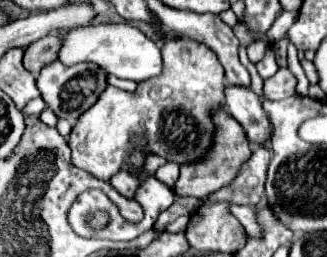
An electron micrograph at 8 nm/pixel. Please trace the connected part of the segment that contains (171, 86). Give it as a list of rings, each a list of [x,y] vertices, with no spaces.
[[[178,38],[178,40],[164,42],[160,76],[138,82],[138,88],[134,92],[124,92],[120,88],[108,86],[98,96],[96,104],[92,108],[88,108],[76,120],[70,140],[68,140],[70,150],[72,150],[72,164],[78,168],[84,168],[86,172],[92,172],[100,180],[108,180],[112,174],[116,174],[122,168],[122,162],[130,150],[130,138],[134,134],[146,136],[150,154],[160,154],[176,164],[198,160],[200,156],[204,156],[206,148],[210,148],[210,140],[212,140],[210,112],[212,112],[212,108],[222,108],[224,86],[226,86],[224,68],[218,62],[216,54],[206,44],[200,44],[190,38]]]

